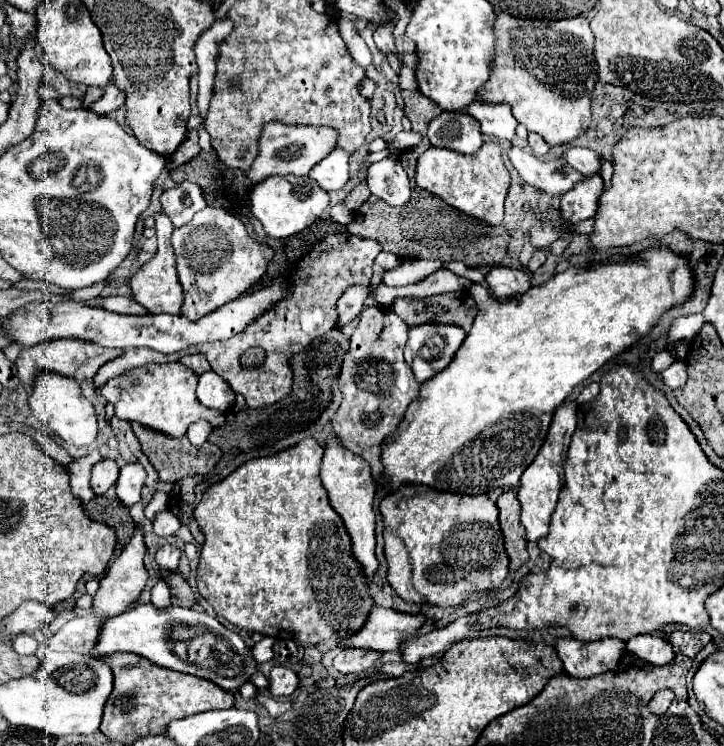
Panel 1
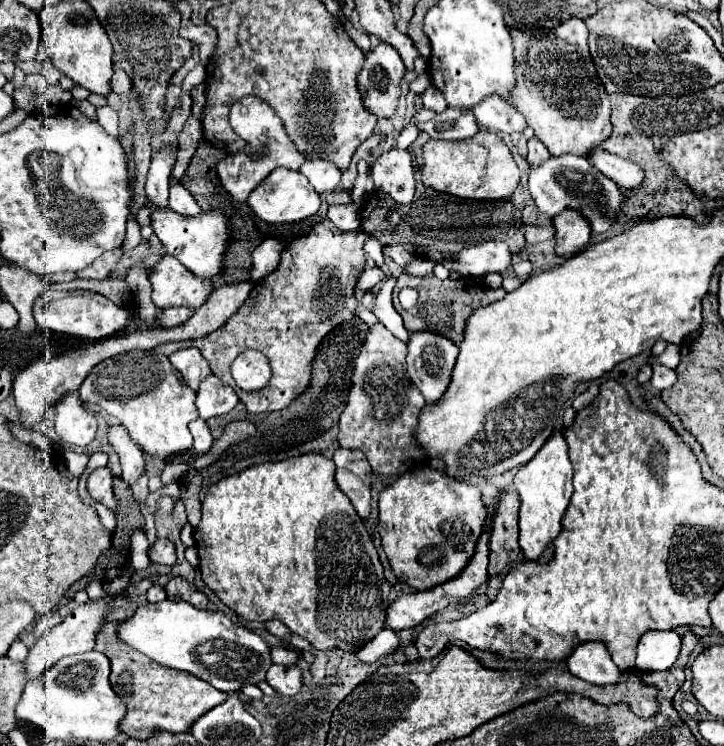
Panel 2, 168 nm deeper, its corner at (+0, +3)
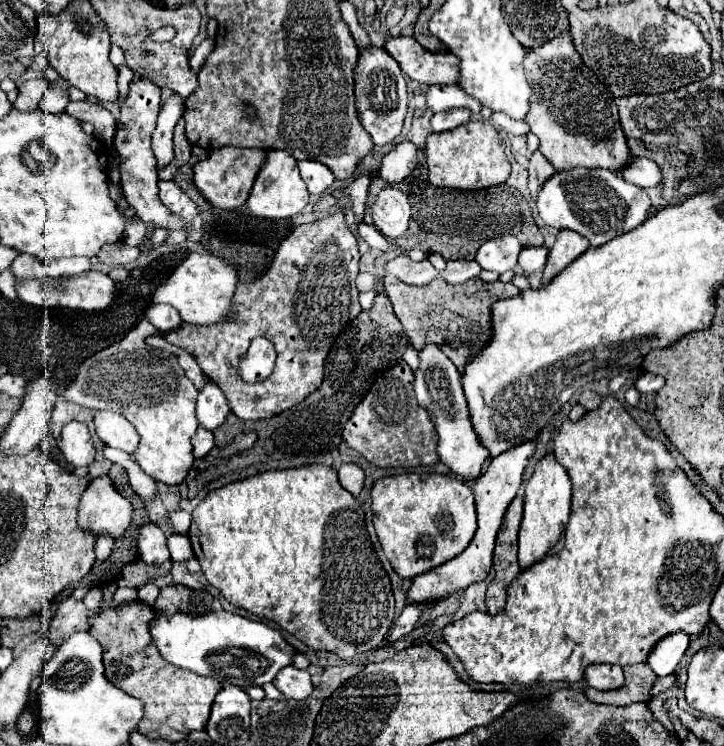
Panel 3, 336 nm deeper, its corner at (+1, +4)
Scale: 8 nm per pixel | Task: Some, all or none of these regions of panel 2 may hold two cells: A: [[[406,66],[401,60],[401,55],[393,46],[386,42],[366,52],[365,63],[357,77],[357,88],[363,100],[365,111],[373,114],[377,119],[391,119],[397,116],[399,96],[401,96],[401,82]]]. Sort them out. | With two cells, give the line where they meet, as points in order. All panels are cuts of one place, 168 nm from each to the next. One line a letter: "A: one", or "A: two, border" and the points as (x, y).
A: one

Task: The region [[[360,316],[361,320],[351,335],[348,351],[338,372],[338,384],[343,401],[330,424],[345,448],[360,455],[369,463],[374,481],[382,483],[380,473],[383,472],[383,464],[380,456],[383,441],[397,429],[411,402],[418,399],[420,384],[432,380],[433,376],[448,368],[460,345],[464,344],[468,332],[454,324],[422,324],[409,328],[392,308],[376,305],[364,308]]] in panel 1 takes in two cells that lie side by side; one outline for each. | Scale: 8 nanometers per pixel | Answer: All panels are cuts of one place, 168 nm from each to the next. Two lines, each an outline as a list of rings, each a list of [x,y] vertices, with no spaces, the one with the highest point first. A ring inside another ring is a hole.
[[[376,305],[364,308],[360,316],[361,320],[351,335],[348,351],[338,372],[343,401],[330,424],[345,448],[369,463],[374,481],[382,483],[382,443],[397,429],[411,402],[418,399],[420,384],[404,358],[410,329],[405,321],[392,308]]]
[[[422,324],[408,329],[404,358],[418,384],[448,368],[467,334],[454,324]]]

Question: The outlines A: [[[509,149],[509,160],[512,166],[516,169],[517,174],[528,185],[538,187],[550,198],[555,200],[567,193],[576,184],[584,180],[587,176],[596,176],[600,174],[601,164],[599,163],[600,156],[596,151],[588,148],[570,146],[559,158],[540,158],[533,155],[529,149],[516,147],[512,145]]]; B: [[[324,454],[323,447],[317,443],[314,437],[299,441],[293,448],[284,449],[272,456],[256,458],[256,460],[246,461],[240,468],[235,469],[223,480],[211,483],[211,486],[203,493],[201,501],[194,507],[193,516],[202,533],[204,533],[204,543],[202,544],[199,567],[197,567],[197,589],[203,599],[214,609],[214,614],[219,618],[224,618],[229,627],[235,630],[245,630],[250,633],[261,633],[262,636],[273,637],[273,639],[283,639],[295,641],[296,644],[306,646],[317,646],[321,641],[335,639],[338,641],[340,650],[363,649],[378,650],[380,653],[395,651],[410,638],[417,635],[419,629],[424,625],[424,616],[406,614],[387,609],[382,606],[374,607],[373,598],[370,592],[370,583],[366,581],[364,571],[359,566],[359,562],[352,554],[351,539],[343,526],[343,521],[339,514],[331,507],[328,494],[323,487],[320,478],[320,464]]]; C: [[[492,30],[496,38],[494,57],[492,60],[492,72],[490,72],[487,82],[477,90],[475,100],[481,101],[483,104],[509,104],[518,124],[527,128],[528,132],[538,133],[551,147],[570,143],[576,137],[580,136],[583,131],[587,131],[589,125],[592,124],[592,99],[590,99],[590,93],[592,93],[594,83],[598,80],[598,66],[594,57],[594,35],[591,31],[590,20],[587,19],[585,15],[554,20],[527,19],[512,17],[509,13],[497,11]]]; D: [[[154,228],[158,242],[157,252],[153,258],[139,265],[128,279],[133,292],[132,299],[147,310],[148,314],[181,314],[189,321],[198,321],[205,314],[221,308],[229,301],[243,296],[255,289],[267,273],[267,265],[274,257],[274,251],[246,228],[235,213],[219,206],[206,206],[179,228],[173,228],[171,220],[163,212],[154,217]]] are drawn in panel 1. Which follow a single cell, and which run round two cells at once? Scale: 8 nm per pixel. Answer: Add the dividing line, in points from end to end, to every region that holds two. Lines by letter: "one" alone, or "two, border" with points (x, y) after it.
A: two, border (557, 159), (565, 165), (575, 168), (584, 176)
B: two, border (374, 608), (354, 632), (349, 633), (339, 642)
C: one
D: two, border (174, 228), (169, 239), (175, 257), (178, 282), (182, 289), (180, 313)

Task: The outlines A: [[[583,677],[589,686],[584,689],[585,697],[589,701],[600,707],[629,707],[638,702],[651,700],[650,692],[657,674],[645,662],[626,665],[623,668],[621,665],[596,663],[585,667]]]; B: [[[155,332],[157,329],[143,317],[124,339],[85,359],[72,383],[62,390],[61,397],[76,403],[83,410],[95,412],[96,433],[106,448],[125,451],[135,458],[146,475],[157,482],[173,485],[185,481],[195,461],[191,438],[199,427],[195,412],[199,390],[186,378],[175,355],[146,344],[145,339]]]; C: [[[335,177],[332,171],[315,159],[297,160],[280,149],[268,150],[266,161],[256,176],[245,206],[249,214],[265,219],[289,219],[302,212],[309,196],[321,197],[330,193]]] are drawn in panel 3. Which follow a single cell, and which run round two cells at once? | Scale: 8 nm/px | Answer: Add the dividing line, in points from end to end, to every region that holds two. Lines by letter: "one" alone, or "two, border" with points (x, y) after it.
A: two, border (623, 668), (623, 682), (615, 689), (601, 690), (589, 687)
B: two, border (95, 412), (98, 410), (119, 412), (133, 426), (138, 436), (138, 444), (133, 455)
C: two, border (297, 160), (296, 166), (299, 176), (305, 184), (309, 195)

